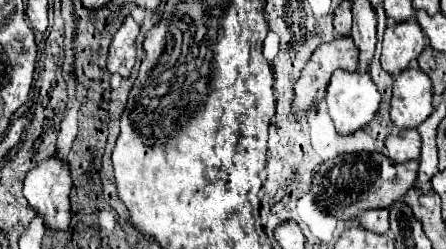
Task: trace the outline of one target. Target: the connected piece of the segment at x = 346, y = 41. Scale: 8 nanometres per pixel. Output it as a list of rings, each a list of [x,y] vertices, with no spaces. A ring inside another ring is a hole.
[[[338,36],[332,42],[320,44],[308,64],[302,70],[302,76],[294,84],[294,106],[298,114],[310,114],[312,102],[318,104],[324,98],[326,84],[336,68],[354,72],[358,68],[358,48],[350,36]]]

